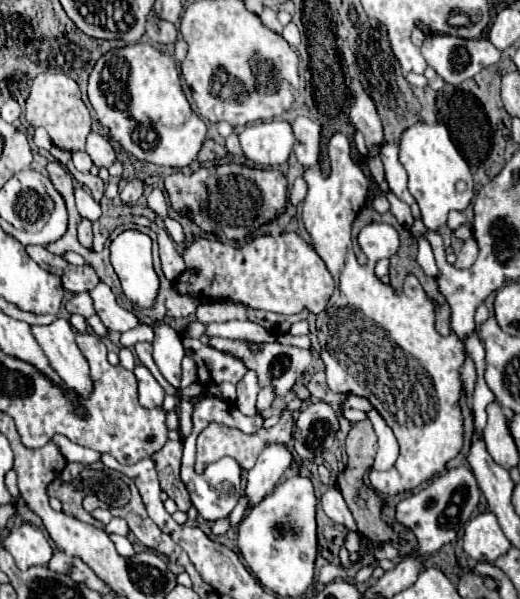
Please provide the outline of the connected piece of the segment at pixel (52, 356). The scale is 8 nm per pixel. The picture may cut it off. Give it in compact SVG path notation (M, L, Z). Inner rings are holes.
M57 317L51 325L31 325L31 333L43 349L51 369L65 381L65 385L83 397L89 395L93 389L89 365L75 343L75 331L71 323Z

